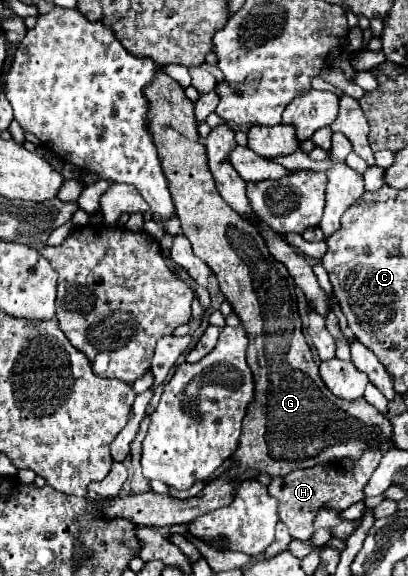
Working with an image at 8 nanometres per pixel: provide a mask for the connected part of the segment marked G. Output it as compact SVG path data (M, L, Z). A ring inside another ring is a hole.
M158 72L154 84L146 90L146 98L152 102L152 136L160 152L162 170L170 182L182 232L190 240L194 254L212 268L222 294L240 318L248 336L248 366L254 376L254 400L244 416L238 448L230 456L230 470L210 480L198 496L188 500L144 492L128 498L114 498L110 504L102 506L106 518L130 516L138 526L172 526L190 524L202 514L228 506L234 500L236 488L242 484L236 476L248 470L258 470L260 474L276 478L340 458L358 460L368 448L382 448L386 442L392 446L392 422L364 398L342 400L322 382L310 346L302 334L296 308L296 284L288 270L270 256L258 230L218 194L208 170L206 148L196 130L194 102L186 98L184 88Z

